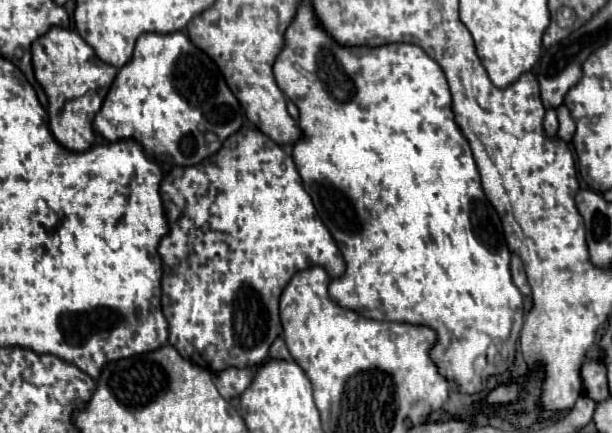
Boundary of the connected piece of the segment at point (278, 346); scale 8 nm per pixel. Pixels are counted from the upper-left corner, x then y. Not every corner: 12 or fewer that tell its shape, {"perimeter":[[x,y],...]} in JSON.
{"perimeter":[[283,338],[271,344],[269,356],[275,360],[291,360]]}

